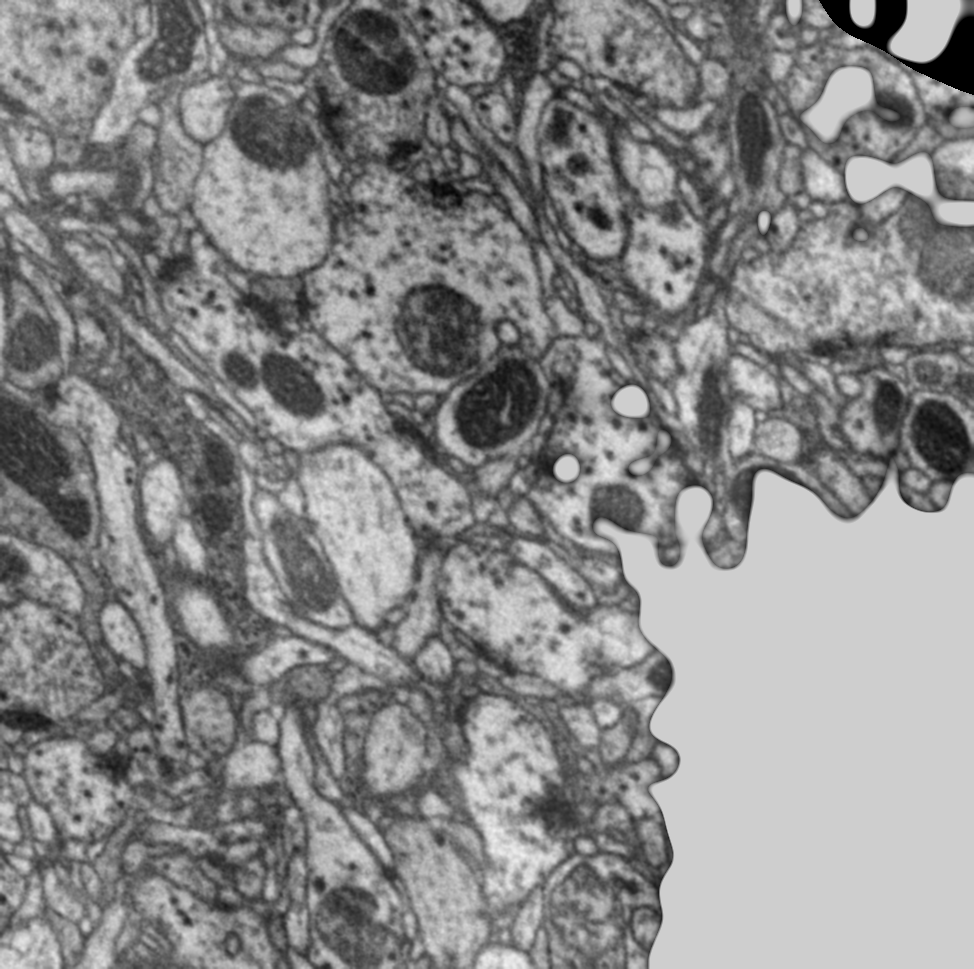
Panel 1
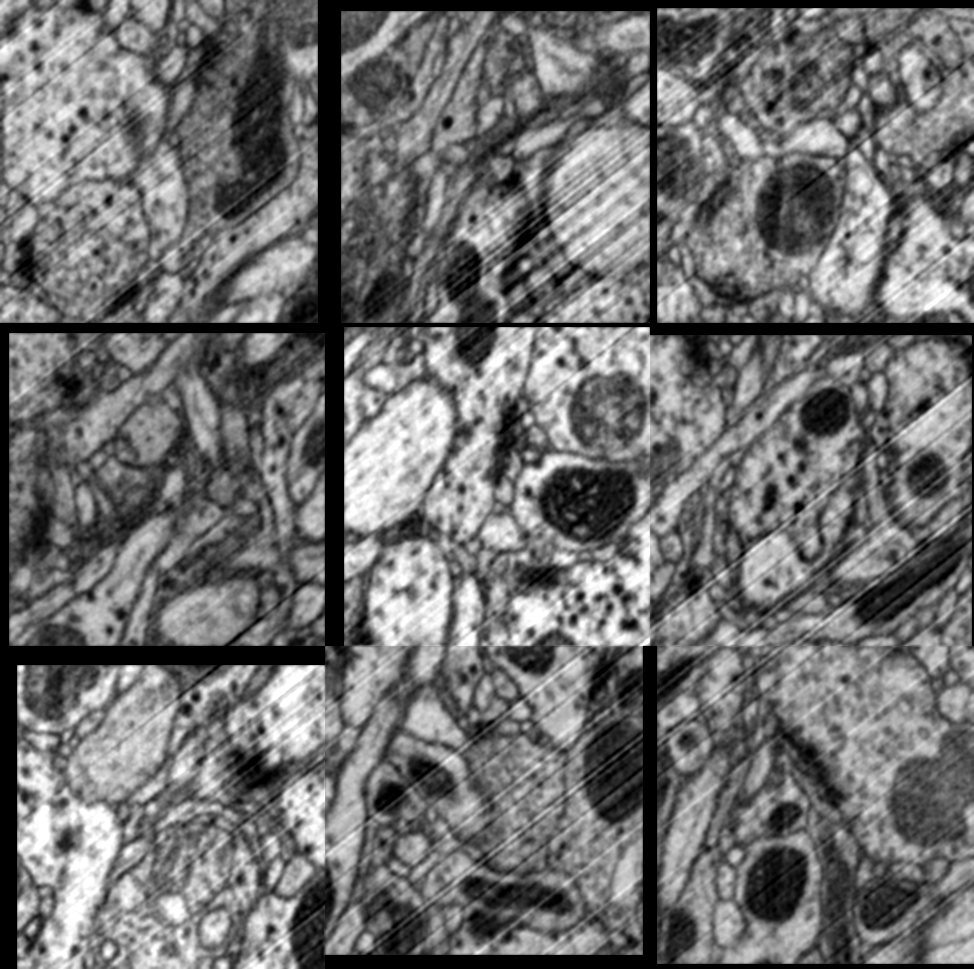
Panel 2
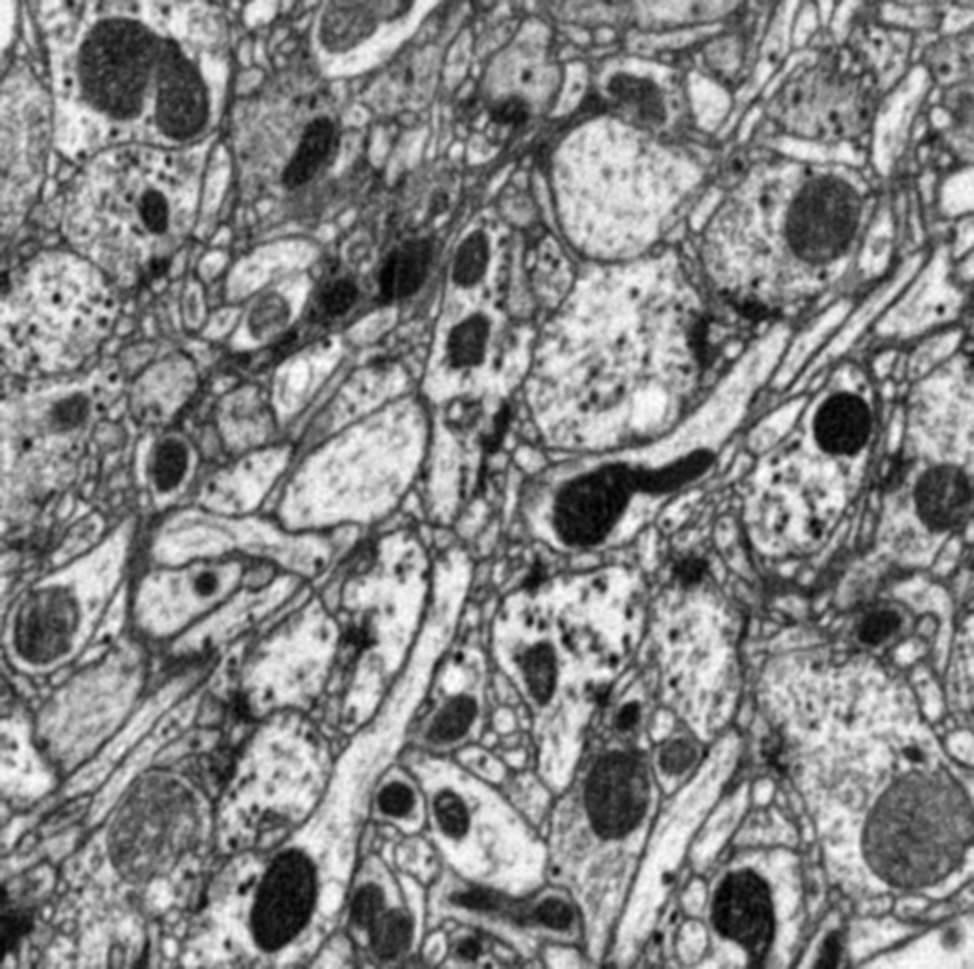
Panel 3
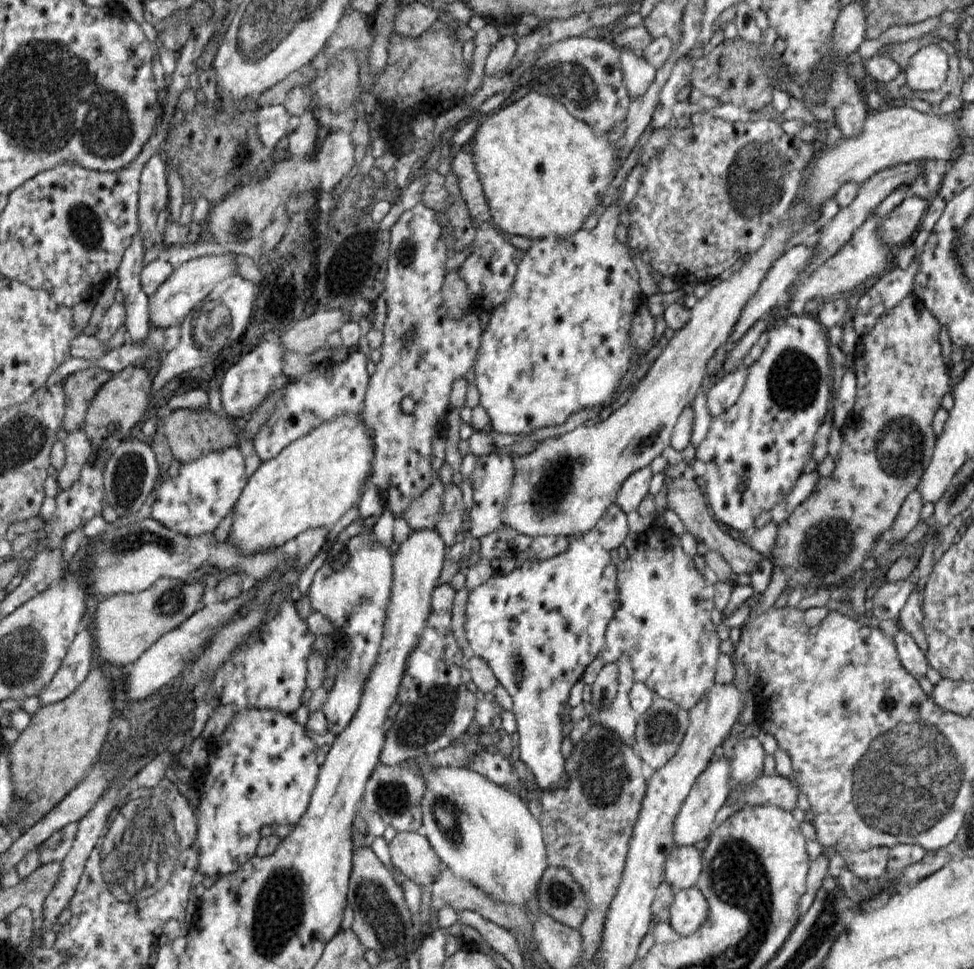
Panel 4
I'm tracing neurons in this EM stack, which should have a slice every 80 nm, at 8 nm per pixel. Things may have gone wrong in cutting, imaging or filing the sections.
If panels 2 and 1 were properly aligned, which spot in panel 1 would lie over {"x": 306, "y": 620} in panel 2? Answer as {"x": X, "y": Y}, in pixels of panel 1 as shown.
{"x": 448, "y": 691}

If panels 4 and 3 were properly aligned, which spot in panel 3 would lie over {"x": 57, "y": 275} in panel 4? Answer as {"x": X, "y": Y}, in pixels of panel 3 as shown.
{"x": 113, "y": 250}

